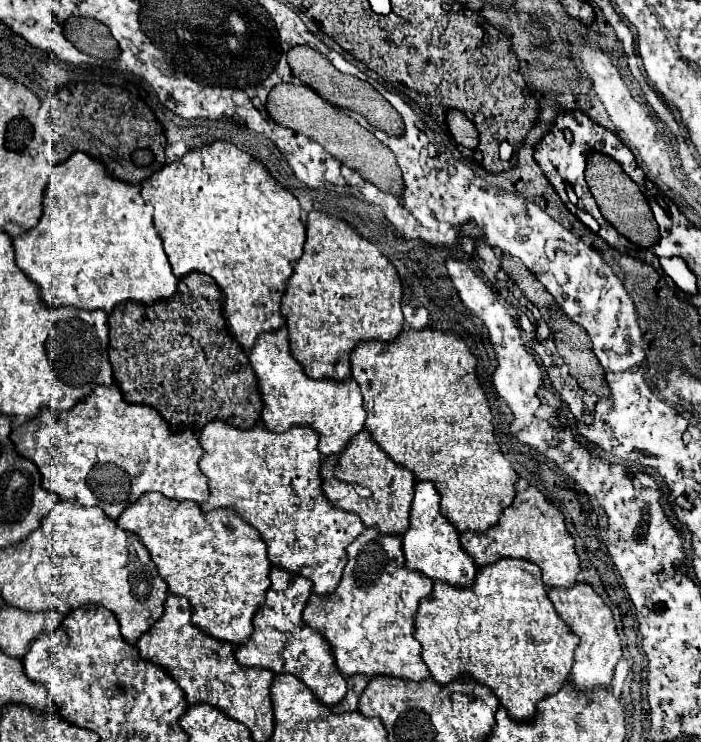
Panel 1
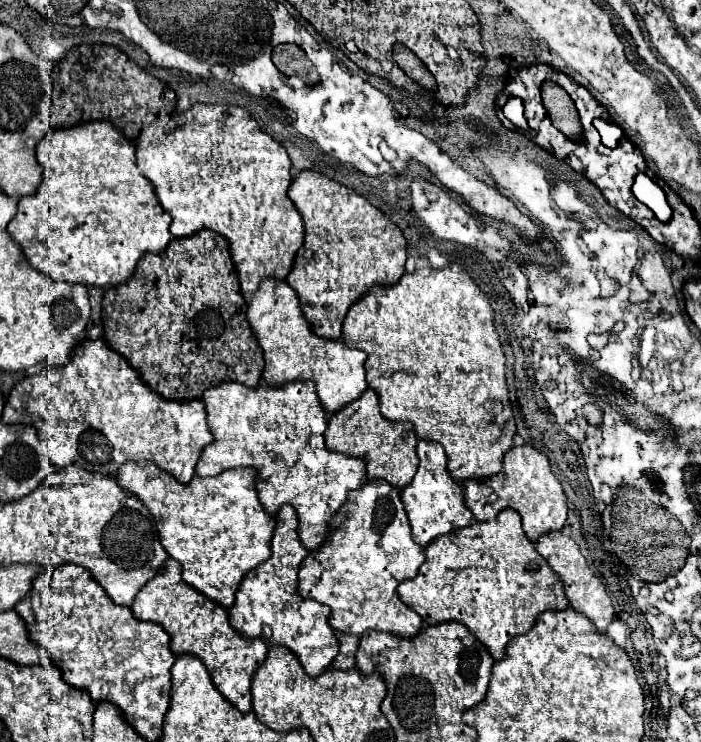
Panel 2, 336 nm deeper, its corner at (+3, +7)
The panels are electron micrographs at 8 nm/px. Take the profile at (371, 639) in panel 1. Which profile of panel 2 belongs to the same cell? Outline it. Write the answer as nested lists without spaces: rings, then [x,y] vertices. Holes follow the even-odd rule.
[[[365,480],[363,490],[351,490],[339,514],[335,514],[335,518],[329,522],[329,534],[323,546],[311,550],[301,564],[299,594],[331,608],[329,624],[337,632],[361,636],[363,632],[373,628],[411,638],[423,624],[423,618],[413,608],[405,606],[397,594],[397,586],[403,580],[415,576],[419,566],[425,562],[425,548],[415,544],[415,540],[411,538],[411,528],[399,492],[401,490],[397,486],[391,486],[383,480]]]

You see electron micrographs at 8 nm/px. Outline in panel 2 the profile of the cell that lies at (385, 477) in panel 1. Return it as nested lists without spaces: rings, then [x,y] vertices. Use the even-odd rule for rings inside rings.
[[[367,388],[361,398],[353,400],[345,408],[337,410],[327,424],[325,444],[333,452],[363,458],[367,464],[367,478],[383,478],[393,486],[405,486],[417,472],[417,434],[411,422],[391,422],[379,412],[379,400],[375,390]]]

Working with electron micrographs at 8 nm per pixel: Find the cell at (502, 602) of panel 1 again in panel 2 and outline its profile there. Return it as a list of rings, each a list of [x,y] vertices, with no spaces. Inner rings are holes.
[[[511,508],[501,510],[493,520],[473,522],[463,530],[435,538],[425,548],[425,562],[417,576],[401,582],[397,590],[427,626],[463,620],[495,660],[503,658],[507,642],[529,630],[541,612],[569,606],[561,578],[527,540],[521,518]]]

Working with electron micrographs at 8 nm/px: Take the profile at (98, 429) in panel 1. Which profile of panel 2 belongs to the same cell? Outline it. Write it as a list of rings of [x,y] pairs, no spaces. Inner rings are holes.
[[[103,336],[95,340],[85,338],[67,364],[59,368],[43,368],[39,374],[27,376],[23,382],[15,384],[3,410],[3,422],[35,426],[47,448],[47,456],[57,468],[79,462],[87,470],[115,474],[123,460],[137,460],[137,464],[153,462],[183,484],[187,484],[195,474],[201,450],[213,442],[213,434],[207,426],[205,404],[201,400],[177,402],[155,394],[145,382],[141,382],[139,372],[135,372],[119,352],[107,346]]]

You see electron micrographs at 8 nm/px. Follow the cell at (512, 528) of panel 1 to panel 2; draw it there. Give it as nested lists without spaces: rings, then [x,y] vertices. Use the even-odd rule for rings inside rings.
[[[531,444],[513,446],[503,456],[503,470],[499,474],[489,478],[471,478],[463,482],[463,490],[465,504],[477,520],[491,520],[505,508],[517,510],[523,520],[525,536],[531,542],[537,542],[539,534],[545,534],[547,530],[561,530],[567,520],[567,498],[561,482],[551,472],[547,456]]]

